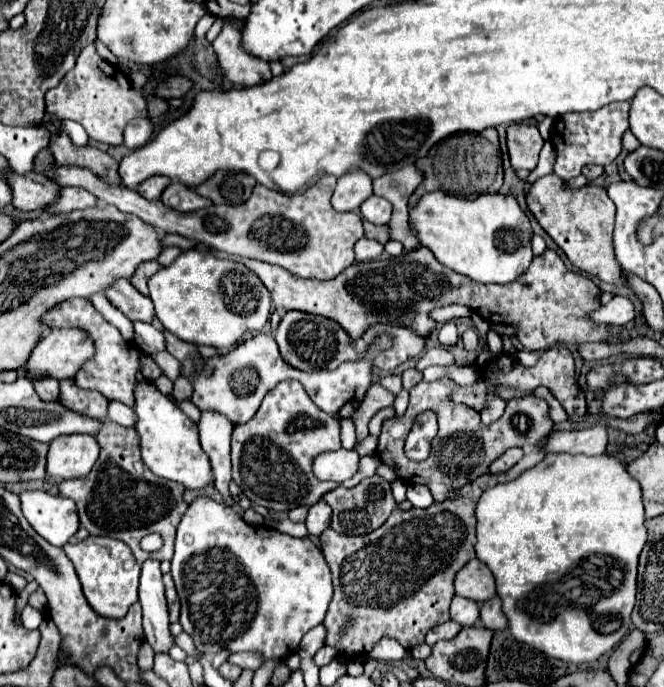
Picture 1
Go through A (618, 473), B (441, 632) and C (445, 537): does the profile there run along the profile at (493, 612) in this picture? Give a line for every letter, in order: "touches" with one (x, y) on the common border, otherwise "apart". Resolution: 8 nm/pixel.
A: touches (502, 610)
B: apart
C: apart

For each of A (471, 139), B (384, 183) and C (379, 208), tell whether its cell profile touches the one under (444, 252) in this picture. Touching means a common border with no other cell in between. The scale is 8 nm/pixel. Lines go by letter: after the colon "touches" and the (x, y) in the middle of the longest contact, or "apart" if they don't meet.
A: touches (434, 191)
B: touches (408, 216)
C: apart

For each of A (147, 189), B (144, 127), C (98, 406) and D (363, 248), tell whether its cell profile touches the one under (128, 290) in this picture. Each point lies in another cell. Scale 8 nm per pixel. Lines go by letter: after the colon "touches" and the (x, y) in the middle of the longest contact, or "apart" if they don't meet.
A: apart
B: apart
C: apart
D: apart

